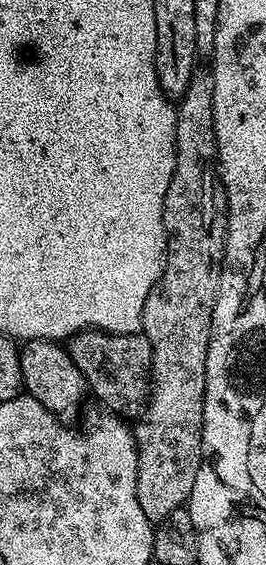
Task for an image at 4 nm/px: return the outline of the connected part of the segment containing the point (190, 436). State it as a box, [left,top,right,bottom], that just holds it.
[133,69,226,523]

